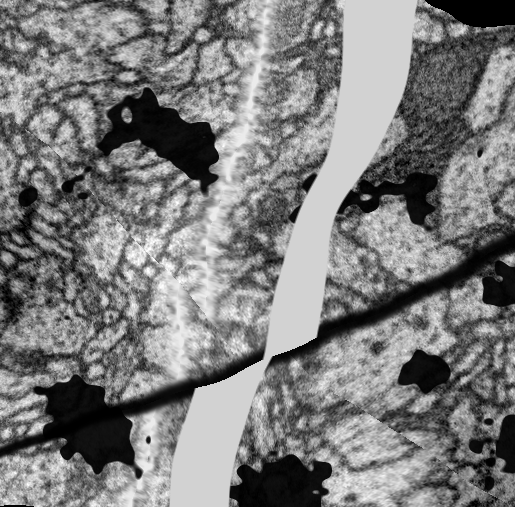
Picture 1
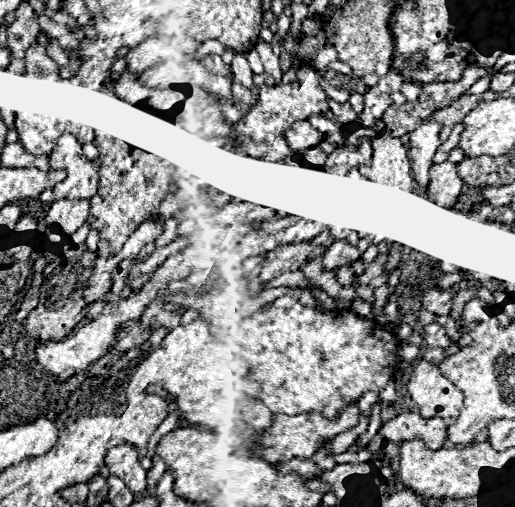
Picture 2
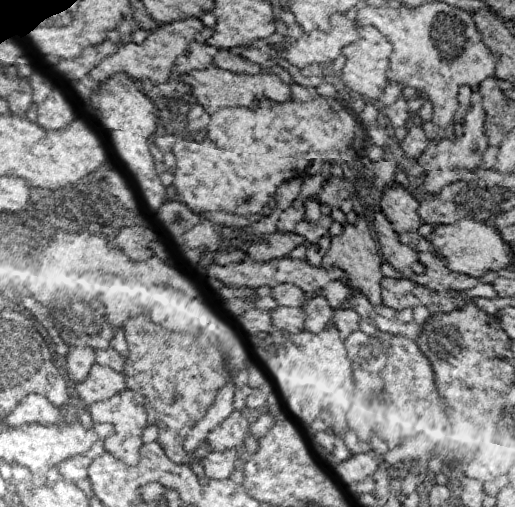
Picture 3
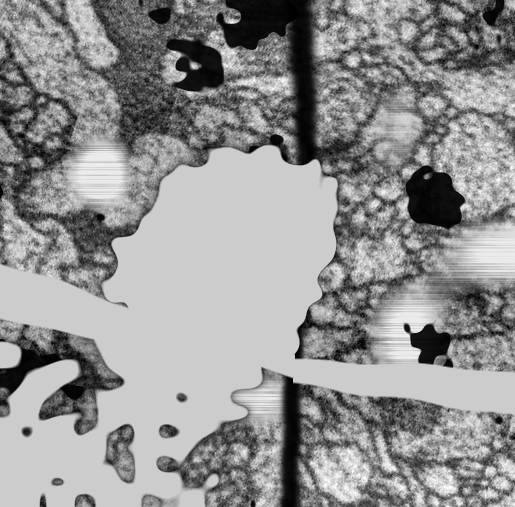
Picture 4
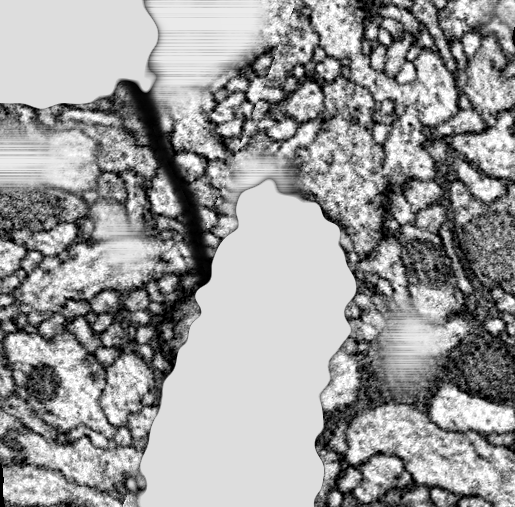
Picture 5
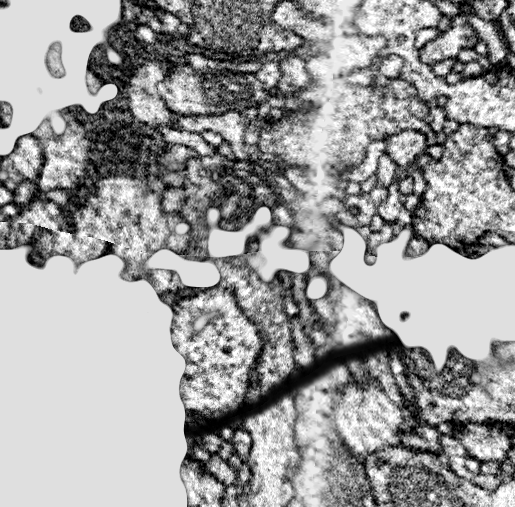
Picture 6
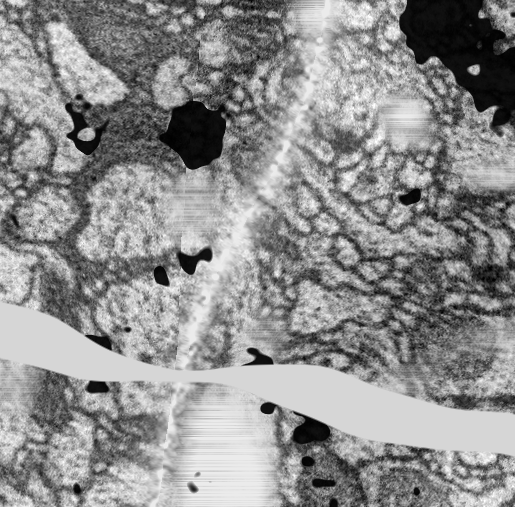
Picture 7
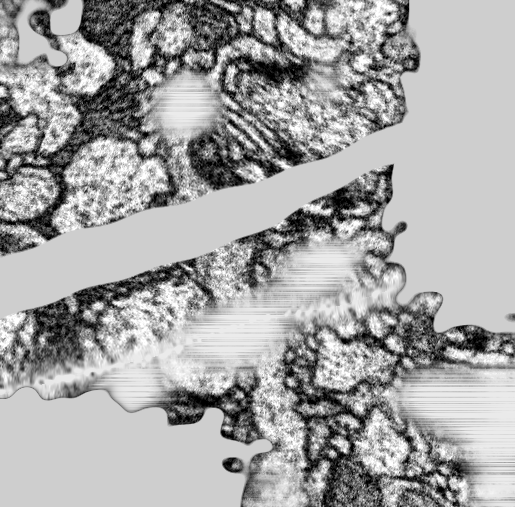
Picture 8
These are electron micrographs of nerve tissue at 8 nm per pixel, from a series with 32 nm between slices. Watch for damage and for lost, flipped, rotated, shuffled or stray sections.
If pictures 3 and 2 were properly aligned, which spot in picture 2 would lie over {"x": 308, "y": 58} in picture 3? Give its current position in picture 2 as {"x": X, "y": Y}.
{"x": 393, "y": 423}

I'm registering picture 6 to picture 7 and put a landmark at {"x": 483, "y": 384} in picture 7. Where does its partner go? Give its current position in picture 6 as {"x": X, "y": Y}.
{"x": 473, "y": 406}

